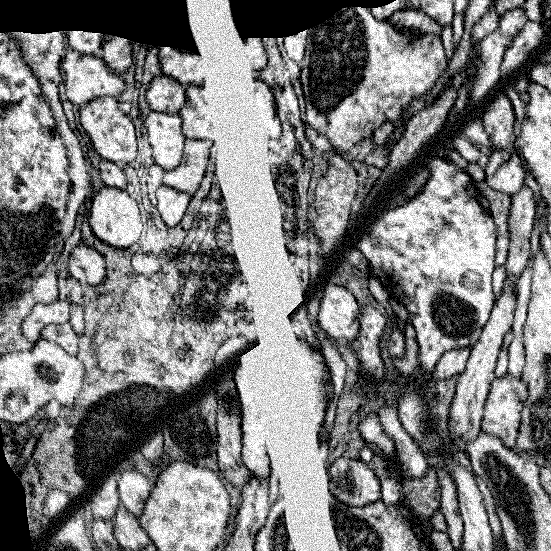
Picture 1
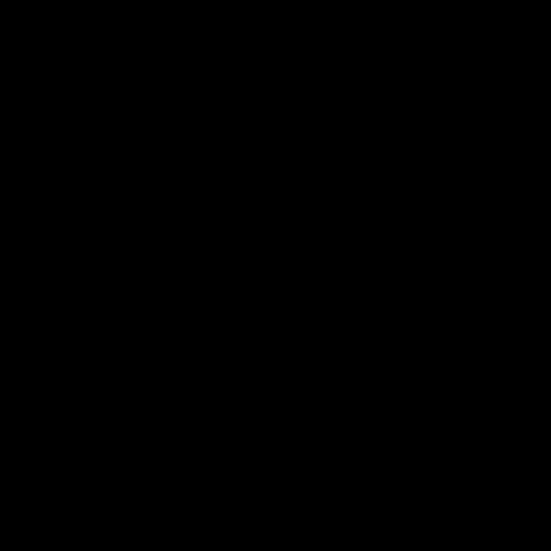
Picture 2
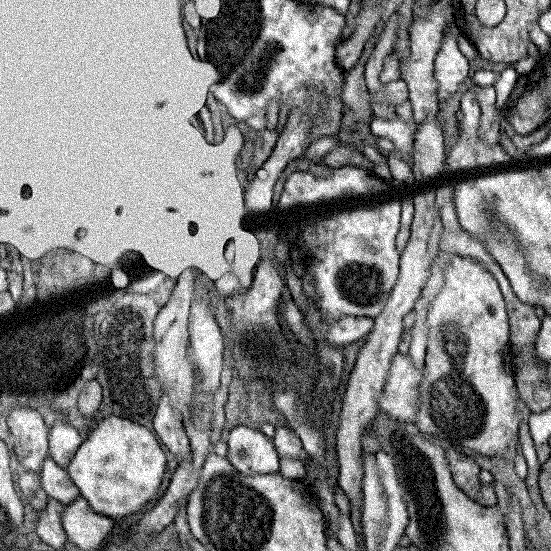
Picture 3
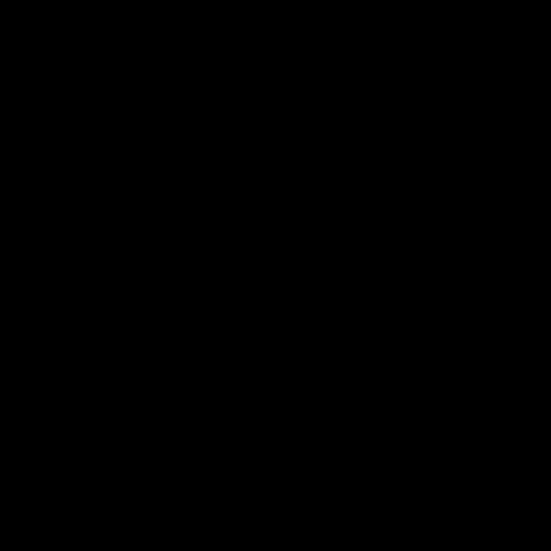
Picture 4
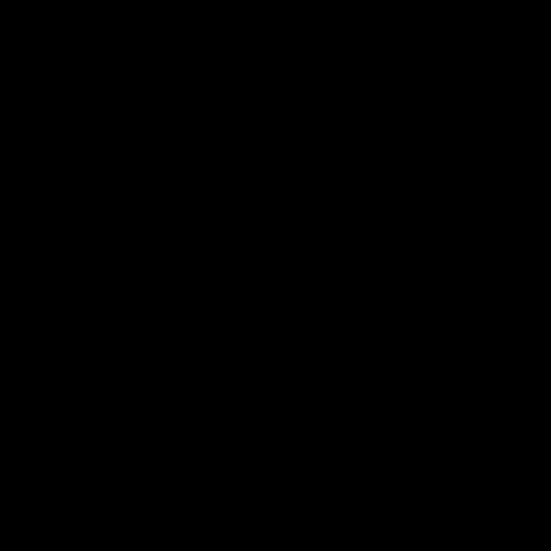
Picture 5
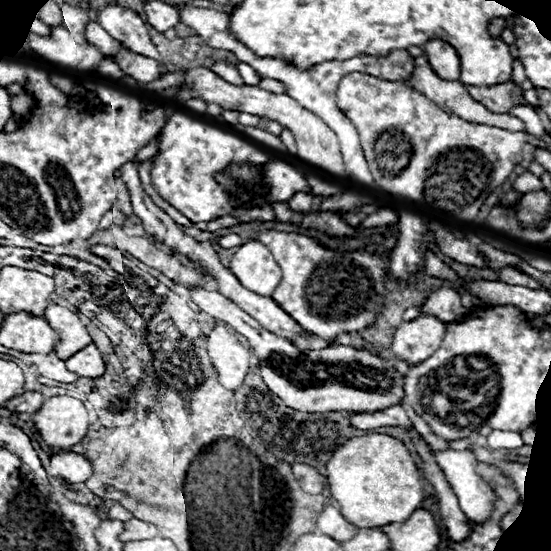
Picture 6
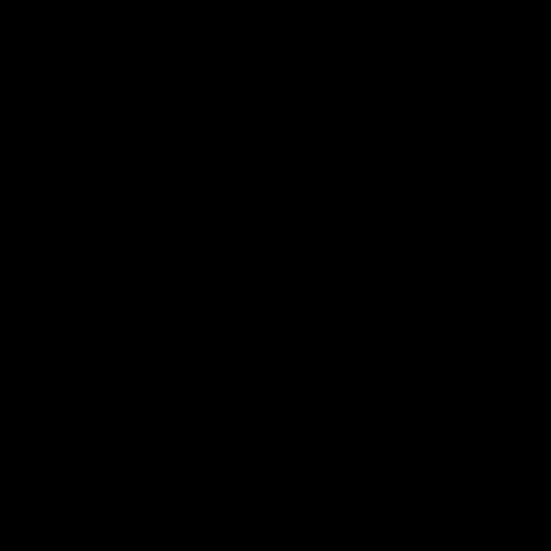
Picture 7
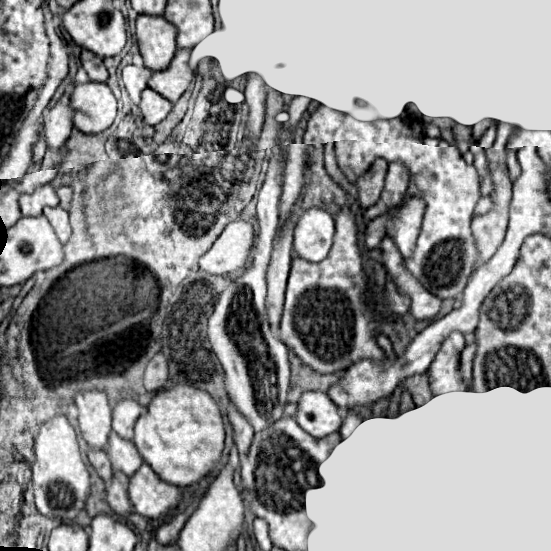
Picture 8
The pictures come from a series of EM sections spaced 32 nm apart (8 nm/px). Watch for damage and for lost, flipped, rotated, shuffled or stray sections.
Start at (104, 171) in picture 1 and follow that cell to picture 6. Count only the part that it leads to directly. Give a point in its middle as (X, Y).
(31, 402)

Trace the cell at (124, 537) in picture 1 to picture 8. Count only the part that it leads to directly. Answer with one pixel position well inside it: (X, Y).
(125, 457)

